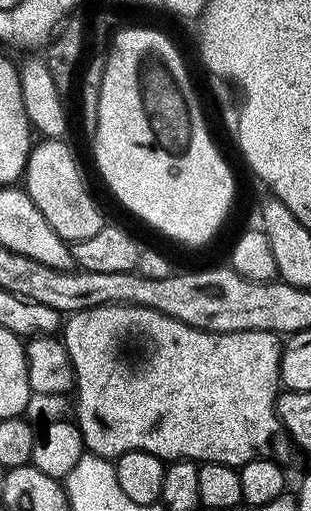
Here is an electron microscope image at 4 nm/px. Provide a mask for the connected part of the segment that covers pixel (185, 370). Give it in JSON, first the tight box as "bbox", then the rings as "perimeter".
{"bbox":[62,304,290,468],"perimeter":[[[113,304],[80,310],[71,315],[63,323],[62,341],[72,365],[74,395],[76,394],[74,421],[82,432],[84,448],[87,453],[96,454],[99,458],[115,460],[126,452],[137,450],[138,452],[150,452],[165,460],[191,460],[197,464],[217,462],[239,468],[255,458],[280,454],[284,449],[289,449],[290,439],[284,433],[284,427],[280,425],[280,417],[276,415],[276,396],[282,390],[280,381],[282,338],[279,334],[271,334],[270,332],[212,334],[208,330],[199,330],[193,326],[182,324],[162,312],[151,310],[145,306]]]}

